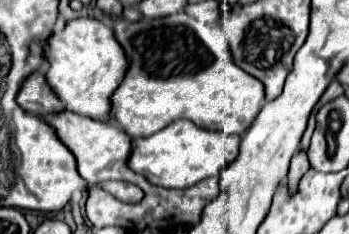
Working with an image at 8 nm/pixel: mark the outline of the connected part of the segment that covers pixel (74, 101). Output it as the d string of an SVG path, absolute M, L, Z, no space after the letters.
M74 18L66 22L62 30L54 30L46 40L44 62L48 64L46 82L66 110L104 122L112 120L108 96L116 90L116 84L120 84L126 60L110 26L94 18Z

